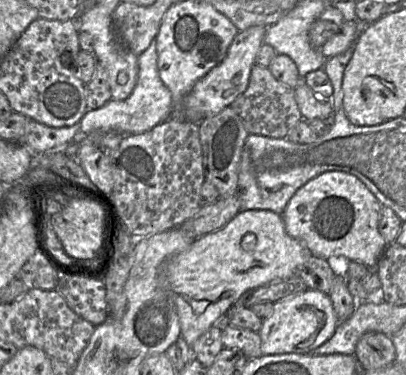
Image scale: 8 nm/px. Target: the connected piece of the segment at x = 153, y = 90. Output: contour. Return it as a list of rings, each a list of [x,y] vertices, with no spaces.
[[[156,39],[138,56],[138,75],[131,94],[124,100],[110,99],[105,105],[87,110],[79,122],[79,134],[115,131],[121,134],[140,134],[151,130],[173,116],[171,92],[159,76]]]

